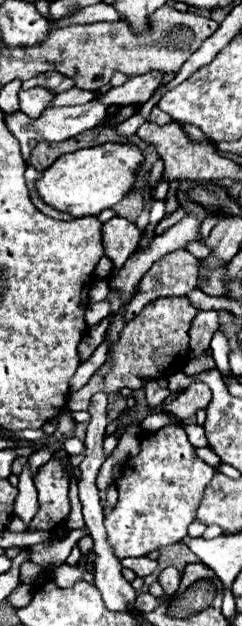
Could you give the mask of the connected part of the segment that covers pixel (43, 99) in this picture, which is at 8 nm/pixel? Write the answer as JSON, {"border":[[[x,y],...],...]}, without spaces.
{"border":[[[31,88],[31,90],[21,90],[19,92],[19,102],[21,102],[21,112],[25,112],[29,118],[39,118],[41,112],[49,106],[53,100],[53,92],[45,88]]]}

